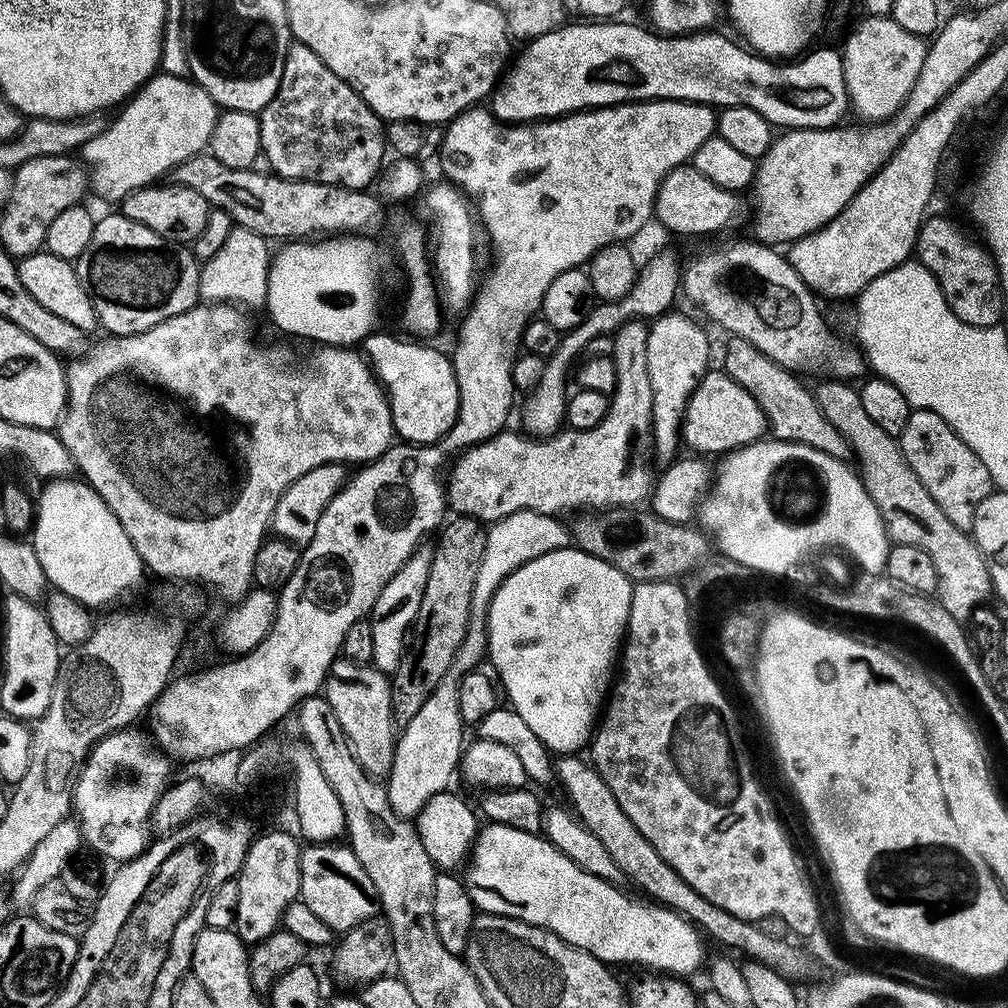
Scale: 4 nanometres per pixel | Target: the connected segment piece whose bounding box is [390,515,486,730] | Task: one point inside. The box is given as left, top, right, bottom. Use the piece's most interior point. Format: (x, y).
(441, 625)

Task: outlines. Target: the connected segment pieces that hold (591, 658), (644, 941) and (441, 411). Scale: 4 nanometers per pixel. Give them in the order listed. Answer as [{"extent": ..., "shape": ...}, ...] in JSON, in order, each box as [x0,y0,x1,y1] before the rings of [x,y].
[{"extent":[486,547,633,754],"shape":[[[575,547],[560,548],[550,554],[542,554],[530,562],[526,562],[520,568],[516,568],[512,573],[500,583],[498,590],[488,601],[486,613],[486,631],[488,634],[488,647],[486,649],[487,659],[492,659],[492,664],[496,667],[495,675],[502,685],[502,692],[508,695],[507,703],[518,714],[522,714],[522,722],[538,734],[538,738],[548,747],[552,754],[576,754],[580,747],[587,745],[594,735],[594,729],[598,723],[598,717],[602,712],[602,705],[610,691],[610,685],[614,680],[614,669],[618,664],[618,653],[622,648],[622,641],[626,635],[628,626],[628,615],[630,614],[630,598],[632,597],[633,581],[621,574],[617,568],[602,562],[598,557],[591,556],[585,552],[577,550]]]},{"extent":[463,823,705,978],"shape":[[[485,823],[476,833],[470,863],[463,872],[468,897],[481,913],[509,916],[550,930],[609,966],[637,964],[644,968],[640,970],[677,978],[689,978],[705,967],[705,937],[686,916],[644,898],[635,900],[613,881],[582,870],[543,835]]]},{"extent":[362,331,458,444],"shape":[[[373,331],[362,342],[362,352],[372,370],[376,374],[377,380],[386,386],[388,393],[388,405],[392,411],[392,426],[395,435],[401,441],[410,444],[434,444],[441,440],[446,433],[454,426],[456,415],[458,414],[458,382],[452,369],[451,359],[447,355],[443,356],[436,348],[431,348],[431,343],[416,342],[411,344],[408,340],[399,340],[396,336],[391,336],[388,332]]]}]

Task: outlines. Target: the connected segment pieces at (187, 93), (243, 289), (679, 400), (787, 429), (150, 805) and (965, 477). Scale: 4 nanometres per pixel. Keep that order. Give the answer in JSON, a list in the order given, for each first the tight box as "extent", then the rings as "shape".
[{"extent":[78,74,218,201],"shape":[[[157,74],[119,109],[120,117],[109,123],[90,142],[79,149],[78,156],[87,173],[91,191],[104,200],[123,201],[125,196],[149,187],[167,177],[186,158],[201,155],[209,147],[216,125],[218,106],[206,94],[206,90],[191,78]]]},{"extent":[200,227,269,306],"shape":[[[233,227],[222,250],[214,258],[203,261],[200,270],[200,295],[208,302],[227,302],[233,306],[263,305],[268,298],[269,241],[254,230]]]},{"extent":[646,310,709,440],"shape":[[[669,310],[663,316],[655,317],[648,324],[646,338],[646,370],[654,382],[672,380],[668,392],[657,391],[654,396],[652,414],[654,436],[660,440],[677,440],[682,436],[682,417],[686,398],[700,385],[704,373],[709,371],[708,336],[688,316],[677,310]]]},{"extent":[723,338,853,462],"shape":[[[732,338],[729,341],[728,349],[724,352],[723,371],[734,378],[734,382],[741,384],[762,406],[764,416],[768,419],[767,431],[775,439],[817,448],[845,462],[853,459],[848,439],[844,437],[842,430],[830,423],[826,414],[822,414],[815,395],[799,380],[801,377],[795,371],[775,364],[748,340]]]},{"extent":[70,726,172,862],"shape":[[[129,726],[102,737],[89,752],[87,760],[80,765],[70,788],[74,816],[79,821],[80,831],[87,847],[89,844],[94,851],[109,856],[110,859],[116,860],[115,862],[132,860],[143,854],[144,849],[148,847],[152,811],[156,803],[160,801],[160,796],[169,787],[168,775],[172,772],[171,766],[168,765],[169,757],[152,747],[147,735],[144,737],[142,733],[135,730],[135,727]]]},{"extent":[898,408,994,529],"shape":[[[913,408],[898,443],[910,470],[918,474],[918,482],[922,482],[930,498],[938,502],[942,514],[946,514],[954,526],[971,529],[978,502],[985,500],[994,488],[992,475],[986,466],[982,466],[982,458],[958,438],[956,431],[942,417],[928,408]]]}]

